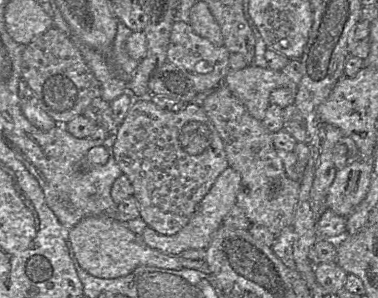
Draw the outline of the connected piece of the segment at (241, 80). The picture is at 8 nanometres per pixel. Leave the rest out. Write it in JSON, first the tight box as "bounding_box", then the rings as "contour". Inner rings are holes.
{"bounding_box":[224,64,293,121],"contour":[[[253,64],[239,70],[230,69],[224,83],[250,115],[260,121],[265,117],[270,105],[270,94],[274,89],[282,87],[293,89],[292,82],[281,71]]]}

